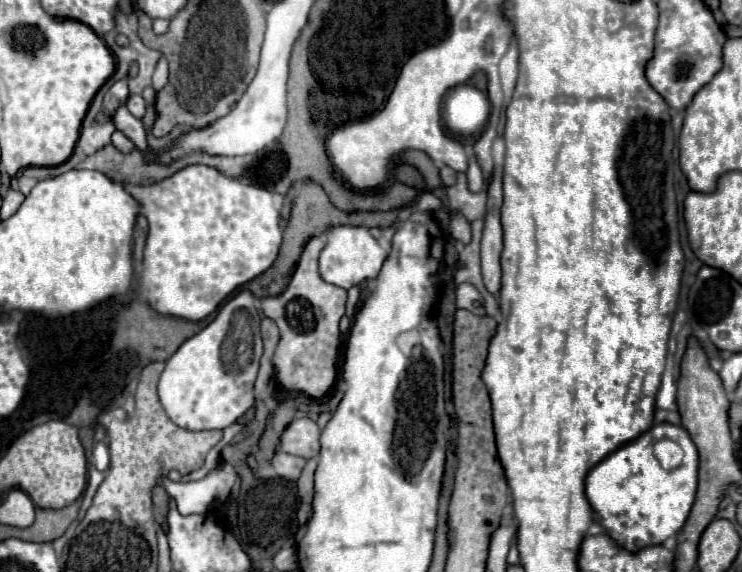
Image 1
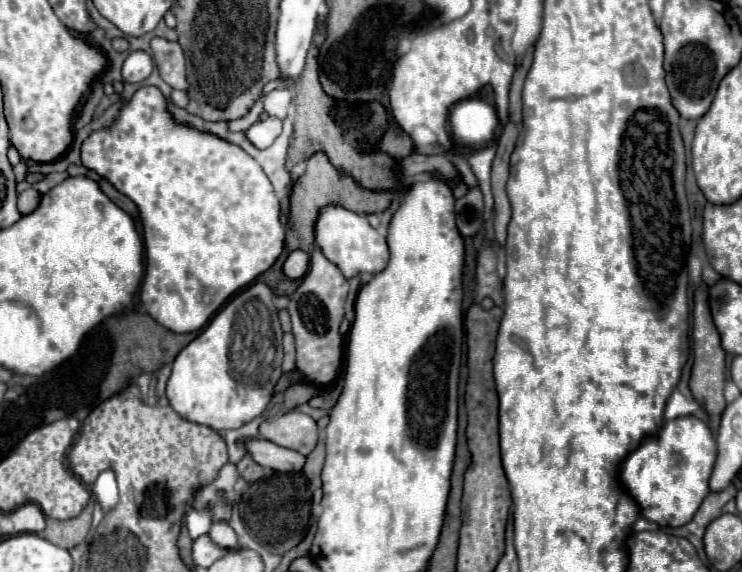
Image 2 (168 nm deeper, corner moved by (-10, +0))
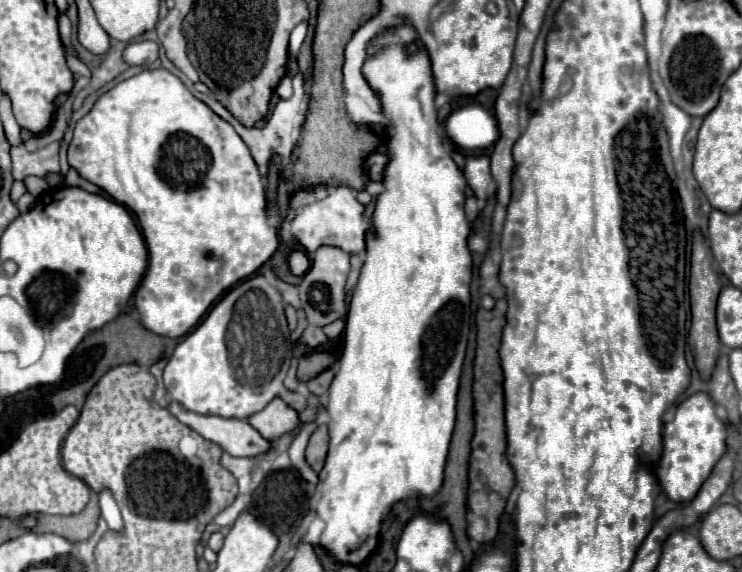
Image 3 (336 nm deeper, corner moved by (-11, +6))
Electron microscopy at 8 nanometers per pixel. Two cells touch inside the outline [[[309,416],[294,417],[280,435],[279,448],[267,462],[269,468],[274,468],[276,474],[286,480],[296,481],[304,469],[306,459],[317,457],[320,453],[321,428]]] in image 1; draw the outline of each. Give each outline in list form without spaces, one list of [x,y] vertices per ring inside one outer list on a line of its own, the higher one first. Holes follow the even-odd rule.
[[[310,415],[305,417],[294,417],[294,420],[286,426],[282,435],[280,435],[279,449],[287,454],[293,454],[293,456],[301,456],[305,459],[312,459],[317,457],[320,453],[320,434],[321,428],[319,428],[316,420],[312,418],[310,420]]]
[[[276,448],[271,460],[267,462],[269,468],[274,468],[278,476],[282,476],[286,480],[296,481],[300,477],[306,459],[301,456],[293,456],[293,454],[287,454],[279,448]]]

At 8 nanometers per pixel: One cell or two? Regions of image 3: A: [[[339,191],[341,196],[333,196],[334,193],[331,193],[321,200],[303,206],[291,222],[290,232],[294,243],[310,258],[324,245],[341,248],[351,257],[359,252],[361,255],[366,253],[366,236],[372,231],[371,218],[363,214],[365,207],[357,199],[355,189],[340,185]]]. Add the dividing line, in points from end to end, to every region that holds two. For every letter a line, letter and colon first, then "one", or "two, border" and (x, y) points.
A: one

